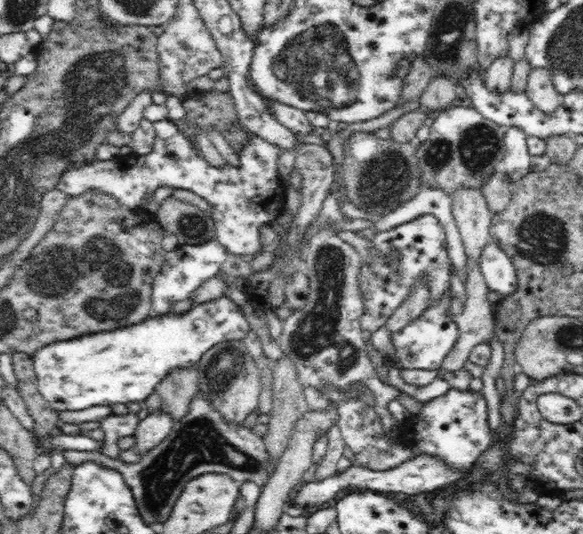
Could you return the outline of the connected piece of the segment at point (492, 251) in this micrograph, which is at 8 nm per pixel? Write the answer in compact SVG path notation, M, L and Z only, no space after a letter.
M491 242L481 250L480 269L489 290L500 298L513 295L517 284L517 270L510 256Z

